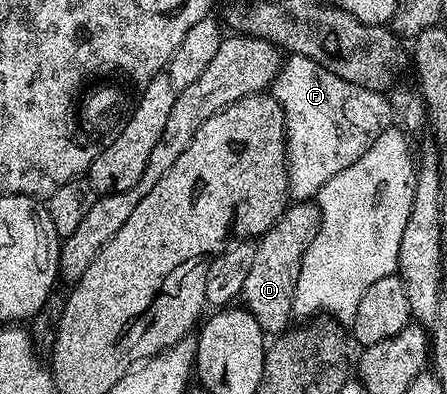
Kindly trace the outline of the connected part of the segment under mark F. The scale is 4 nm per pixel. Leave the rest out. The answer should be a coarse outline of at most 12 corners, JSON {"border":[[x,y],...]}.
{"border":[[290,55],[269,90],[287,189],[319,190],[393,122],[386,93]]}

